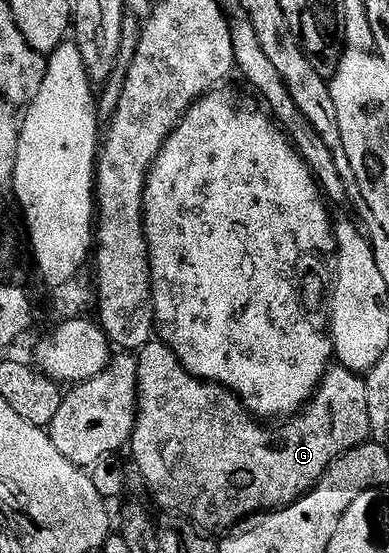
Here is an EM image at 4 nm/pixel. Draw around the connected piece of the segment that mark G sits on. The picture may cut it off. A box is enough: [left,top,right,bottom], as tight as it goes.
[129,340,371,532]

